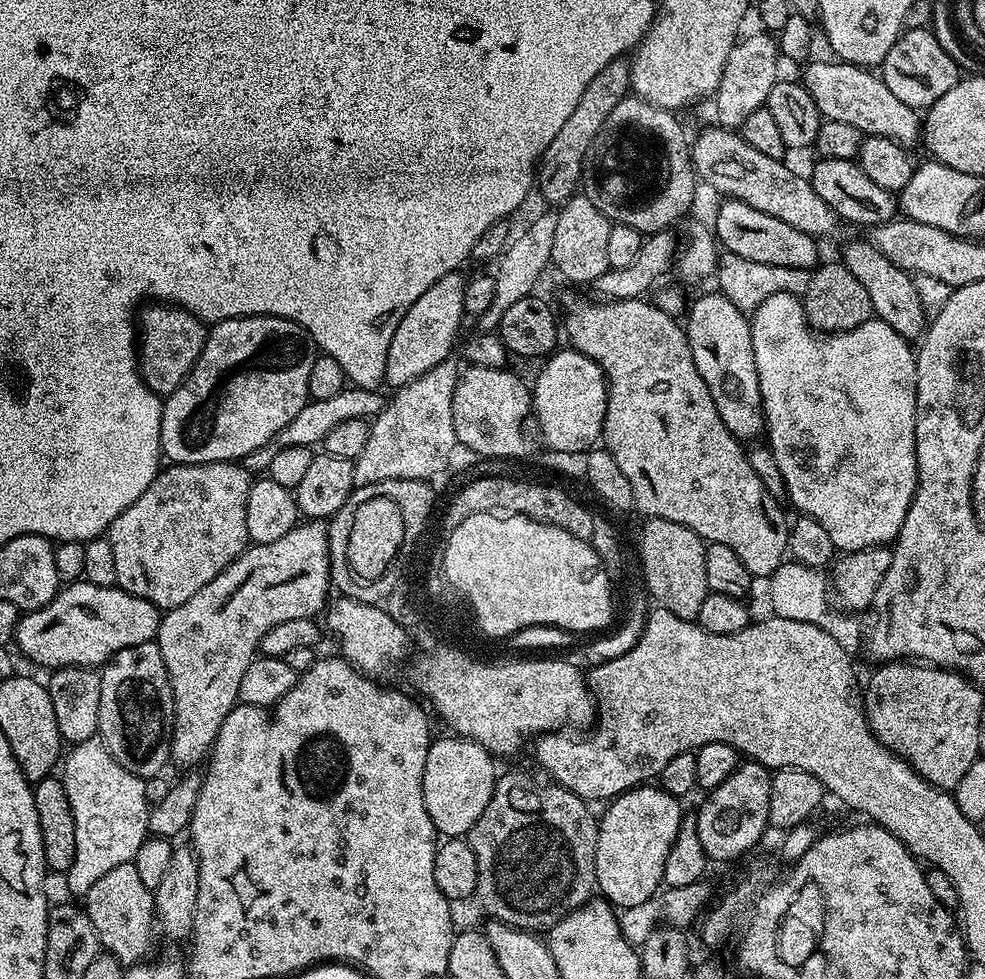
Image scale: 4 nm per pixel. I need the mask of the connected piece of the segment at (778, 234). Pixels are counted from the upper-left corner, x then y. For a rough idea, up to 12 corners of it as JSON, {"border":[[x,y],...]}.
{"border":[[741,200],[716,214],[717,241],[763,265],[813,269],[817,239]]}

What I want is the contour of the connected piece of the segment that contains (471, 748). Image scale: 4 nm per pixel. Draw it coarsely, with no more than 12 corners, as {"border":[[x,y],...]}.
{"border":[[464,736],[433,739],[426,814],[464,838],[498,779],[492,753]]}

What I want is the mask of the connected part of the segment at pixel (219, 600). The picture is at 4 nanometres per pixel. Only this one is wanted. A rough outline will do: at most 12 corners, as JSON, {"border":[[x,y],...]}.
{"border":[[327,523],[252,544],[154,642],[173,765],[211,753],[266,630],[325,611]]}

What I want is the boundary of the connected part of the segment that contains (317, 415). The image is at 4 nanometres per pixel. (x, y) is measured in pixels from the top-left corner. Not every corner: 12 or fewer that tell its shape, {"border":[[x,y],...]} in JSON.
{"border":[[345,386],[334,398],[309,399],[265,448],[242,461],[263,473],[286,446],[323,445],[350,420],[374,418],[385,397]]}

